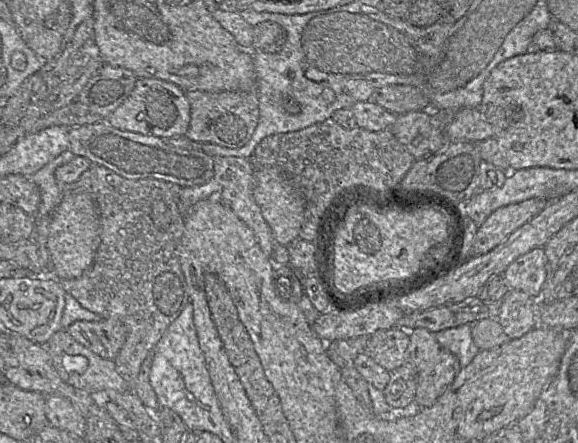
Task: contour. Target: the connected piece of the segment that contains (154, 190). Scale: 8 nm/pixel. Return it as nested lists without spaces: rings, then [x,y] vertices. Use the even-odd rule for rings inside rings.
[[[65,151],[61,153],[59,156],[51,160],[49,163],[44,165],[40,170],[32,174],[29,178],[39,187],[40,194],[41,194],[41,202],[37,211],[35,219],[35,232],[33,234],[33,240],[37,244],[39,253],[41,257],[46,262],[46,272],[42,275],[49,275],[49,251],[47,248],[47,240],[49,236],[49,229],[50,229],[50,222],[51,222],[51,214],[55,207],[59,204],[59,202],[62,199],[63,191],[66,192],[82,192],[89,194],[92,199],[94,200],[98,213],[100,218],[100,226],[101,226],[101,242],[100,245],[96,251],[96,254],[94,256],[93,262],[88,267],[80,277],[75,279],[59,279],[58,282],[61,285],[61,287],[70,295],[72,295],[79,303],[80,305],[96,314],[101,315],[103,319],[119,319],[122,321],[126,326],[126,340],[120,349],[119,353],[113,360],[116,364],[116,368],[118,373],[123,377],[123,379],[129,384],[130,390],[133,391],[134,381],[136,380],[141,365],[149,352],[153,351],[154,347],[162,337],[162,335],[165,333],[169,325],[181,314],[184,307],[189,301],[189,295],[188,295],[188,287],[186,280],[184,278],[183,272],[181,270],[180,261],[179,261],[179,246],[182,240],[182,236],[184,233],[184,217],[180,213],[180,210],[178,208],[178,199],[179,199],[179,193],[181,186],[161,181],[161,180],[155,180],[155,179],[141,179],[141,180],[130,180],[121,177],[120,175],[114,173],[113,171],[96,164],[92,164],[80,177],[77,181],[70,183],[68,185],[61,185],[55,178],[55,170],[63,165],[71,161],[74,157],[76,157],[73,153],[70,151]]]

